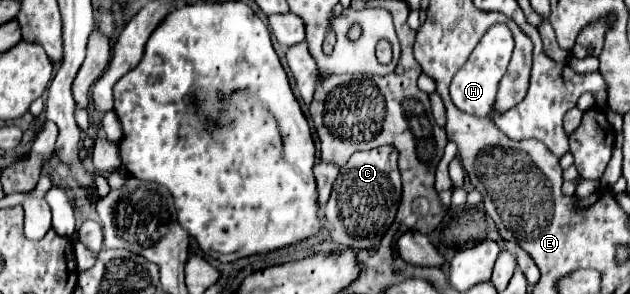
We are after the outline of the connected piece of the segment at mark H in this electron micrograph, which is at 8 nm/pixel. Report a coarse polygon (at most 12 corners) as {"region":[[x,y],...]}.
{"region":[[495,24],[451,82],[453,104],[491,116],[513,36]]}

